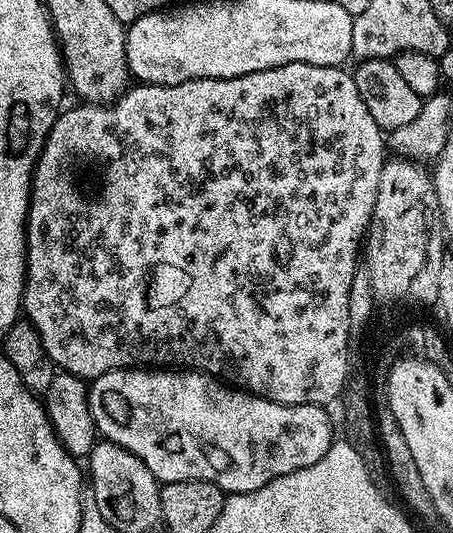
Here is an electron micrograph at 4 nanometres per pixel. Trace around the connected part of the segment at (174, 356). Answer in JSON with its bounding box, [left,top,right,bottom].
[22,63,385,405]

